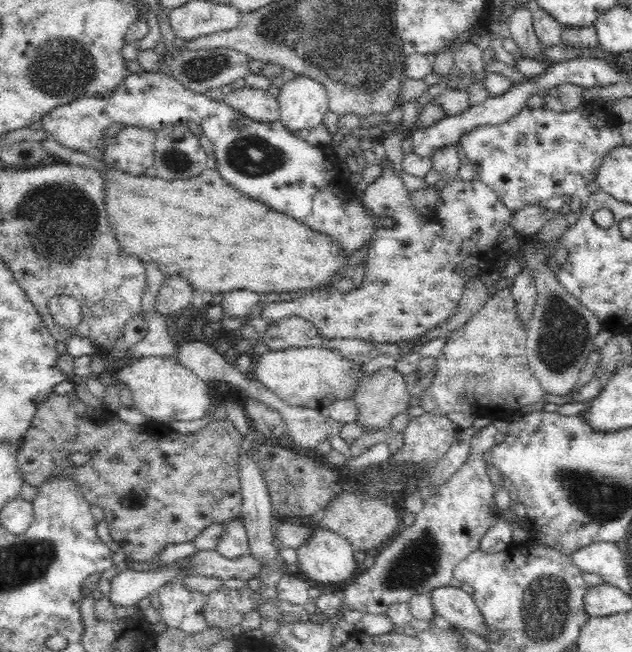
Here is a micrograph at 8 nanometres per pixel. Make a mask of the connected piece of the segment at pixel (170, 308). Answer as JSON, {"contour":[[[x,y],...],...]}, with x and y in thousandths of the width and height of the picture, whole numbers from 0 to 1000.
{"contour":[[[266,423],[244,463],[247,480],[266,488],[296,474],[305,466],[305,446],[301,433],[291,426]]]}

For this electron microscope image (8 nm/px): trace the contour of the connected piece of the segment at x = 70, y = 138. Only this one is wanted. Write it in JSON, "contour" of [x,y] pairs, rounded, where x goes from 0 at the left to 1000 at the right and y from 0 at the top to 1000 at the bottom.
{"contour":[[[223,107],[220,112],[206,112],[193,126],[190,126],[190,132],[184,132],[184,138],[177,138],[174,144],[165,144],[165,147],[146,147],[139,144],[139,147],[127,147],[127,150],[120,150],[120,153],[114,153],[114,156],[108,156],[108,160],[98,160],[95,163],[89,163],[89,166],[79,169],[79,172],[73,173],[66,179],[66,193],[71,202],[81,209],[92,221],[109,227],[111,230],[119,230],[123,233],[142,233],[146,227],[152,222],[158,224],[155,218],[158,218],[158,212],[161,212],[161,206],[168,202],[168,196],[174,193],[174,190],[193,190],[193,193],[220,193],[222,196],[229,196],[231,199],[242,199],[248,202],[253,196],[259,196],[259,193],[267,192],[294,192],[296,187],[309,187],[315,193],[320,193],[321,206],[326,207],[326,212],[332,215],[339,236],[340,236],[340,258],[351,273],[370,290],[378,291],[381,296],[399,302],[402,307],[411,308],[419,314],[424,314],[427,319],[449,328],[453,327],[456,331],[468,336],[481,342],[481,345],[494,350],[494,353],[506,357],[513,357],[522,363],[522,367],[528,368],[538,379],[541,379],[541,385],[546,387],[546,393],[554,394],[562,383],[571,382],[578,376],[585,376],[589,371],[587,365],[592,359],[592,351],[595,345],[604,345],[601,342],[601,336],[590,339],[590,334],[579,325],[574,311],[571,310],[570,299],[555,298],[551,294],[541,294],[541,282],[547,282],[547,279],[538,279],[538,270],[535,270],[535,256],[538,247],[535,241],[524,233],[519,225],[505,224],[505,222],[492,222],[487,218],[478,215],[478,212],[472,210],[468,204],[462,204],[460,199],[456,199],[443,183],[430,186],[430,187],[411,187],[399,184],[386,178],[386,175],[367,167],[366,163],[361,163],[354,155],[340,153],[334,149],[329,149],[323,143],[312,143],[302,138],[297,138],[294,133],[288,132],[282,123],[278,123],[271,113],[256,112],[255,109],[226,109]]]}

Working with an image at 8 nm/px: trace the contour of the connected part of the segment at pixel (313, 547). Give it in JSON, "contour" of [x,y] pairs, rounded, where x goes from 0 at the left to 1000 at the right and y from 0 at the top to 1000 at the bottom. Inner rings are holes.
{"contour":[[[506,808],[470,840],[468,867],[481,885],[500,893],[541,896],[557,890],[570,867],[559,850],[551,827]]]}

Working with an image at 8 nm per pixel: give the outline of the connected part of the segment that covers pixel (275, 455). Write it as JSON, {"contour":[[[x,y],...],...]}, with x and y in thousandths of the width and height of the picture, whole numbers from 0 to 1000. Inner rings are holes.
{"contour":[[[415,681],[405,687],[402,699],[426,752],[435,799],[440,799],[441,791],[494,791],[514,781],[521,770],[541,753],[532,721],[522,721],[519,712],[503,718],[497,706],[491,706],[475,693],[462,693],[446,684]]]}

